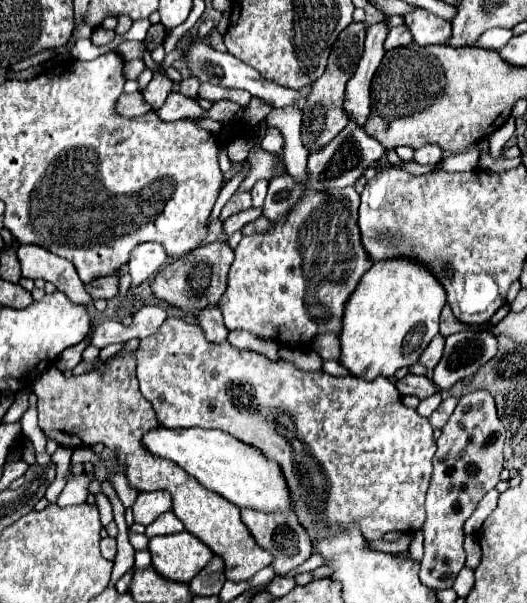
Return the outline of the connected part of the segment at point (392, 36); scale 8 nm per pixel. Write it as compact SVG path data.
M396 26L396 28L390 30L384 48L386 48L386 50L392 50L392 48L398 48L398 46L408 46L410 42L412 42L410 30L408 30L406 26Z

